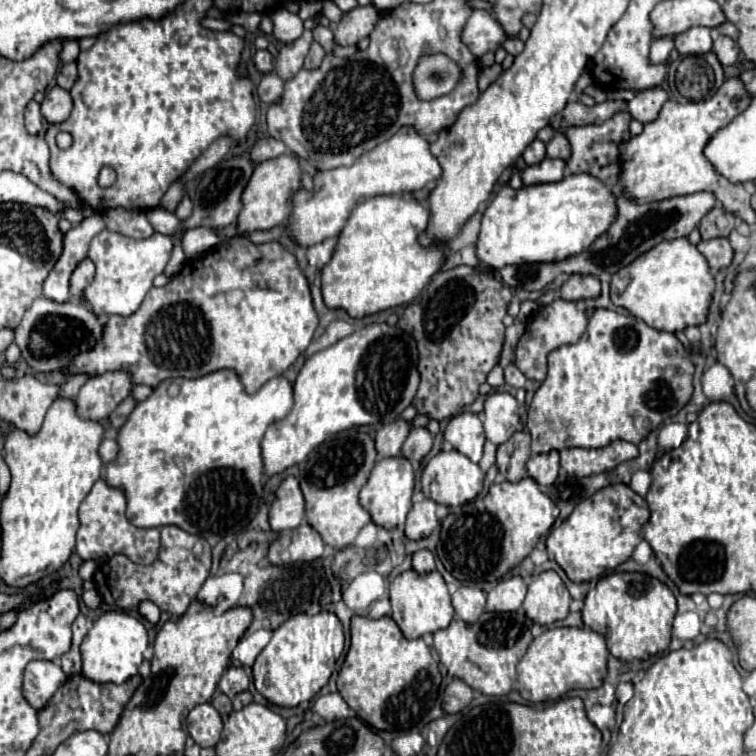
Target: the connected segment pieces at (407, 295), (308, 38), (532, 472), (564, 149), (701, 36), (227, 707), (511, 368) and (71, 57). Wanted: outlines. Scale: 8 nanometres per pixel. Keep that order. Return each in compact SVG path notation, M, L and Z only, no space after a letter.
M380 195L356 205L338 235L330 265L320 271L322 297L328 309L344 309L362 319L410 303L442 265L442 245L424 249L416 237L426 229L428 209L412 197Z
M304 31L300 39L284 45L280 49L280 53L276 57L274 73L278 73L278 77L282 77L282 81L288 81L302 69L302 63L304 63L310 43L312 43L312 31Z
M558 451L530 457L530 461L526 463L526 469L528 469L528 475L534 481L538 481L540 485L552 485L558 477L558 469L560 469Z
M556 133L554 135L554 139L546 145L546 153L548 153L548 157L552 157L552 159L558 157L562 161L566 161L570 157L570 143L564 137L564 133Z
M690 27L676 37L676 49L680 55L698 55L712 49L712 37L708 27Z
M214 693L214 697L212 697L212 701L210 701L214 707L216 707L216 710L222 717L226 717L230 711L232 711L232 701L224 695L224 693Z
M508 365L506 369L504 369L504 377L506 377L506 383L508 385L512 385L512 387L524 387L524 381L526 381L526 377L524 377L524 373L516 367L516 365Z
M64 41L62 45L62 53L60 53L60 63L68 63L68 61L76 61L80 53L78 41Z

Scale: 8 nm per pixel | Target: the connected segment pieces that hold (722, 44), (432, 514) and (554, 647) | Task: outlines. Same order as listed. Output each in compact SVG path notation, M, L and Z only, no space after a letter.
M718 35L714 39L714 53L718 55L718 61L722 65L734 65L738 55L740 55L740 49L738 49L738 43L732 41L730 37L726 35Z
M424 499L420 503L414 503L408 517L406 517L406 537L408 539L424 539L438 527L436 517L436 503L430 499Z
M554 627L536 637L518 663L518 693L530 703L556 701L572 689L598 689L606 675L604 637L588 627Z

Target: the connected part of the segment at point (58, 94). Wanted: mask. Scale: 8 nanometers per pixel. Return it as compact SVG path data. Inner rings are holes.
M54 85L54 87L46 93L46 97L44 97L44 101L42 101L40 107L42 107L44 119L46 119L50 125L62 123L62 121L66 121L66 117L68 117L70 111L72 111L70 93L64 91L62 87Z

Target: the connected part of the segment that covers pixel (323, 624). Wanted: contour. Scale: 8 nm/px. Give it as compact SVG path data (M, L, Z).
M320 611L318 615L292 615L274 631L270 643L256 657L252 667L254 685L270 703L278 707L296 707L302 701L316 697L316 693L328 683L342 651L342 623L334 613Z

